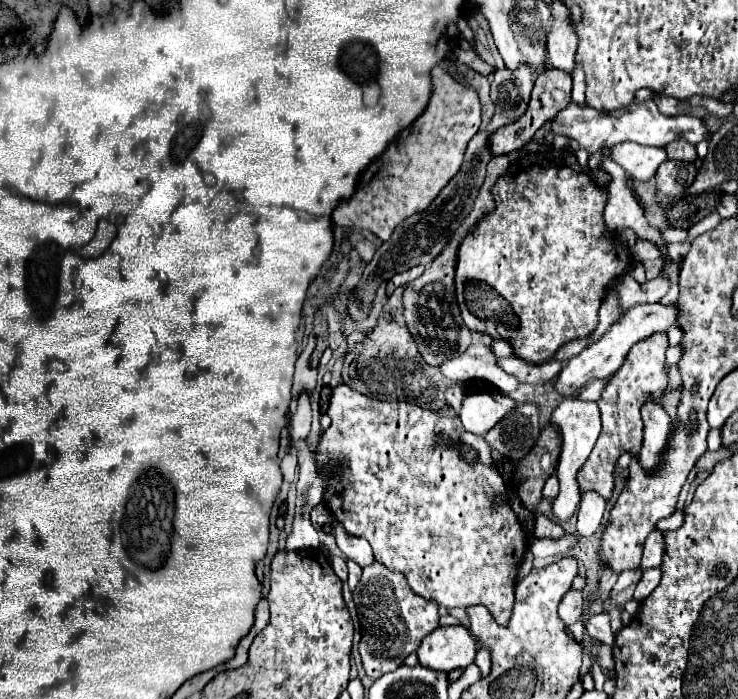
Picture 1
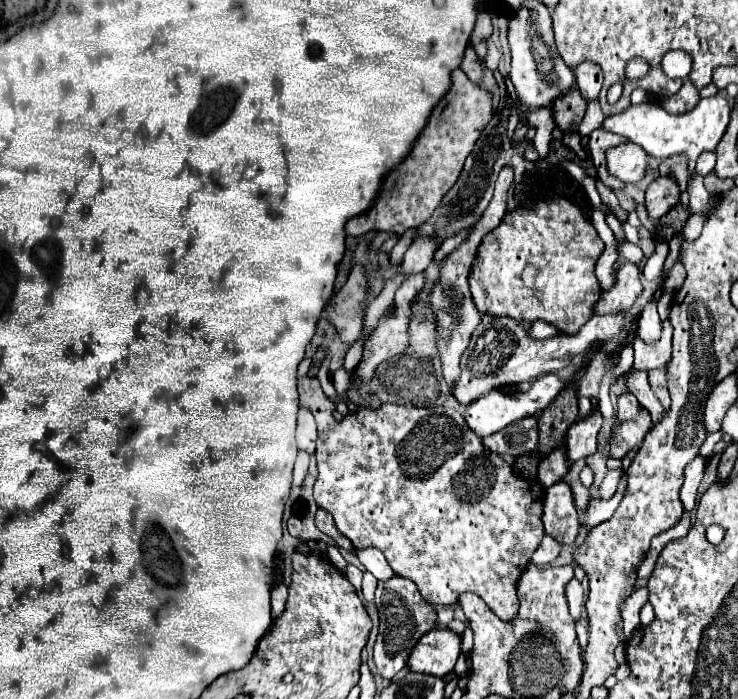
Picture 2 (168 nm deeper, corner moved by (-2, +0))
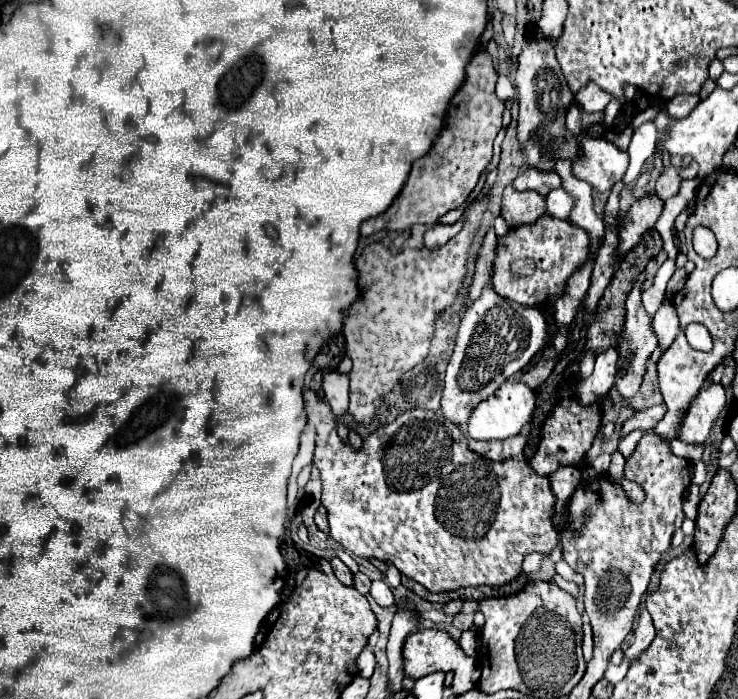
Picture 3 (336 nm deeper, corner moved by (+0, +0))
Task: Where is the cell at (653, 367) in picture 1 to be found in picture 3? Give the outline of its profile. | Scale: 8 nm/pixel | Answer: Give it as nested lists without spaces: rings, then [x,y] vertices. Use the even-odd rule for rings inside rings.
[[[656,406],[656,408],[648,408],[648,410],[638,410],[632,418],[628,418],[620,430],[620,440],[630,434],[632,430],[650,430],[652,426],[656,426],[660,420],[664,418],[664,406]]]

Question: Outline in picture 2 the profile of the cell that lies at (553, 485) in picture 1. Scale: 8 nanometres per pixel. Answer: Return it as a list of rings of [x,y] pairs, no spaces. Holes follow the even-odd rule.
[[[600,410],[592,412],[586,418],[578,418],[566,432],[566,448],[568,448],[568,460],[576,462],[578,458],[590,456],[596,452],[596,436],[602,426],[602,414]]]

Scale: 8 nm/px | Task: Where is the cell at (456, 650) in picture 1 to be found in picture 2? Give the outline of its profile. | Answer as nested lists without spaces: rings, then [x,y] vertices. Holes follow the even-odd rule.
[[[430,630],[414,646],[407,666],[410,672],[446,676],[454,670],[460,656],[460,636],[452,630]]]

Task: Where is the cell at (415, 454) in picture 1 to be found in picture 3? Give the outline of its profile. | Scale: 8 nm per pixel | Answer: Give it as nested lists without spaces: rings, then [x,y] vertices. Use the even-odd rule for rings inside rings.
[[[304,388],[304,406],[308,414],[308,422],[314,424],[316,428],[316,452],[314,452],[314,466],[322,474],[322,506],[328,510],[328,522],[330,522],[330,536],[340,542],[346,550],[360,558],[378,558],[378,560],[390,560],[404,576],[410,580],[416,580],[422,584],[426,590],[432,594],[438,592],[450,592],[466,586],[502,586],[510,580],[514,580],[520,574],[520,566],[526,554],[530,552],[540,552],[540,554],[550,554],[556,544],[558,544],[558,534],[552,528],[552,512],[554,512],[554,494],[550,490],[548,478],[538,476],[532,472],[532,466],[526,460],[514,460],[508,458],[504,462],[492,462],[468,448],[468,438],[466,434],[452,424],[448,418],[442,416],[442,412],[432,412],[432,410],[406,410],[400,414],[392,424],[380,426],[376,432],[366,436],[364,444],[360,450],[354,450],[350,442],[342,440],[336,432],[336,416],[332,414],[328,402],[318,396],[316,392]]]

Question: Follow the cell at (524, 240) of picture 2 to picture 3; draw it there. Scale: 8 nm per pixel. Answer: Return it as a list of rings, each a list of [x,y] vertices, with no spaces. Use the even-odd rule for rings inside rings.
[[[544,214],[534,224],[510,228],[506,236],[498,238],[490,282],[498,296],[534,308],[550,298],[562,296],[568,278],[586,264],[588,254],[590,236],[586,230],[574,226],[570,220]]]

